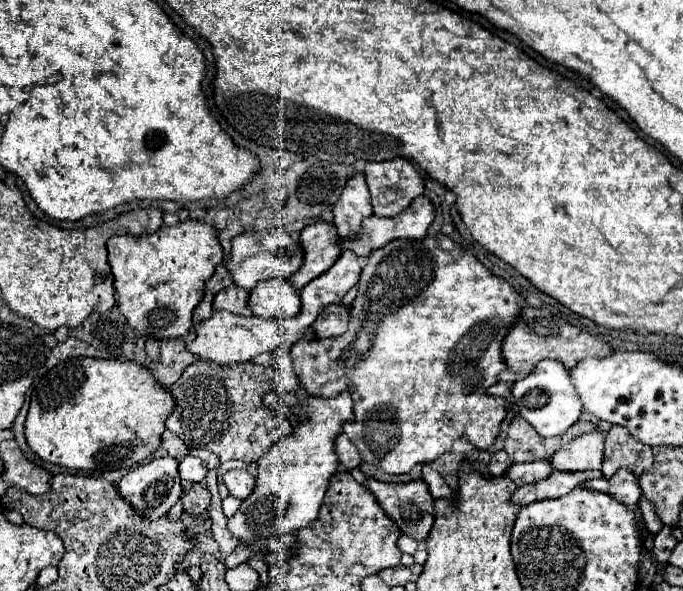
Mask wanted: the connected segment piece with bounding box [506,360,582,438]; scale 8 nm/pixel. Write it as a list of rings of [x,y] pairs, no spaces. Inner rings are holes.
[[[544,360],[544,362],[536,364],[536,368],[524,380],[514,382],[514,386],[512,386],[512,402],[508,402],[506,408],[512,410],[514,414],[522,416],[544,438],[564,434],[580,418],[580,412],[582,412],[582,404],[580,404],[578,392],[570,384],[566,368],[562,364],[558,364],[556,360]],[[534,388],[542,390],[548,396],[548,402],[544,406],[540,406],[540,408],[528,408],[528,406],[524,406],[524,400],[522,400]]]

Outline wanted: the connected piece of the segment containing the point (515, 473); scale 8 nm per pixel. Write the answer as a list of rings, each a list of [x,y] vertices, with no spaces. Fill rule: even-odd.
[[[534,460],[528,464],[512,464],[506,470],[506,478],[514,480],[514,484],[520,488],[524,484],[532,484],[532,482],[540,482],[544,480],[548,474],[552,474],[552,466],[548,460]]]

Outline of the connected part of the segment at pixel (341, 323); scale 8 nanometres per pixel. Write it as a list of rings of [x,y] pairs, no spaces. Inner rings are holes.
[[[338,304],[322,308],[322,312],[318,314],[318,318],[312,324],[312,328],[316,330],[316,336],[328,338],[328,336],[344,334],[346,324],[348,324],[348,314],[350,314],[350,310],[346,306],[338,306]]]

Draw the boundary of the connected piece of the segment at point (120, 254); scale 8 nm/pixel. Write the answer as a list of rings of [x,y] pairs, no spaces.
[[[198,220],[162,226],[150,236],[114,236],[108,240],[108,262],[114,276],[116,302],[128,326],[156,340],[186,336],[192,328],[192,312],[204,296],[204,284],[222,262],[216,230]]]

